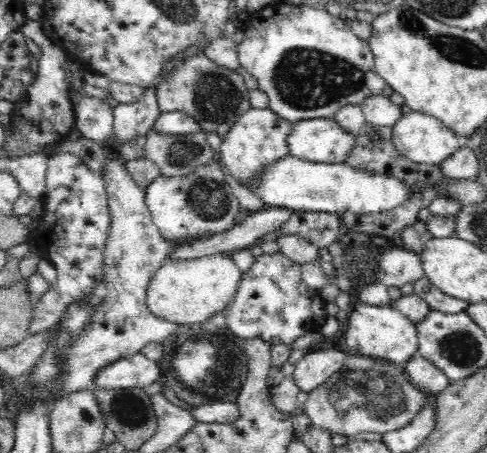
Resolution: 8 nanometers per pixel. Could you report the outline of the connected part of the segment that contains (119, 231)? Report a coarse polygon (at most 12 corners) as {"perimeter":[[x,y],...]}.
{"perimeter":[[104,152],[104,306],[68,350],[58,400],[190,328],[146,290],[174,252],[126,162]]}

